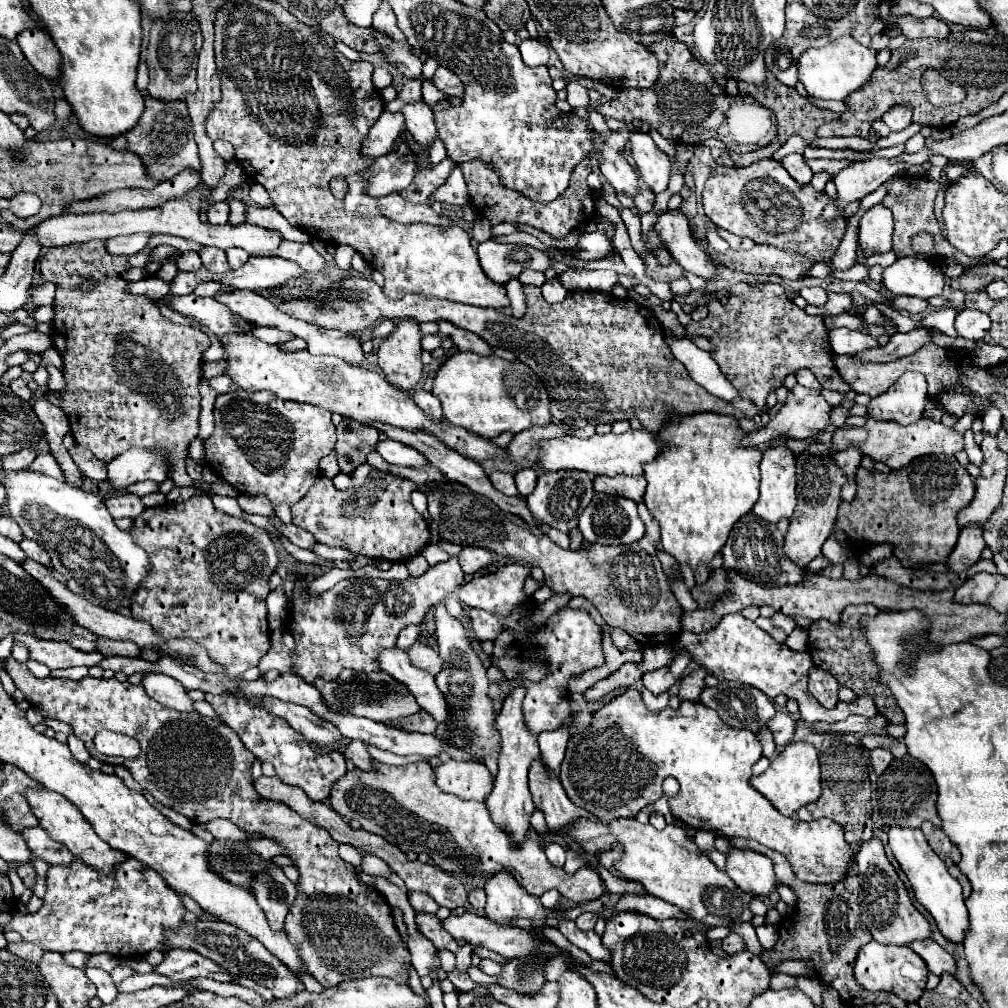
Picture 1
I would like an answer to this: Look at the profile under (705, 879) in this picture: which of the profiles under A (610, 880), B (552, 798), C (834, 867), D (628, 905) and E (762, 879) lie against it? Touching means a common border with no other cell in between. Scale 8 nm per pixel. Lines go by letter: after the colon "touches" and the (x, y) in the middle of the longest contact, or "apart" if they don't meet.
A: touches (637, 881)
B: touches (571, 824)
C: touches (613, 819)
D: touches (671, 903)
E: touches (737, 885)

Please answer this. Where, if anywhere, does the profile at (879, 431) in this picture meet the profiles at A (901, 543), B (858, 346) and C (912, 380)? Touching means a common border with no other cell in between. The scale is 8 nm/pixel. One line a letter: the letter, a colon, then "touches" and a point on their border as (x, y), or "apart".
A: touches (923, 455)
B: apart
C: touches (895, 422)

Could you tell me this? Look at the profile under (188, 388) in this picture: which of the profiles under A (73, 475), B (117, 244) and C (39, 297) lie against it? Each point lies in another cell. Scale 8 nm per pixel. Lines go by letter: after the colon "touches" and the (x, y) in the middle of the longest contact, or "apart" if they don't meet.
A: touches (61, 410)
B: touches (113, 253)
C: touches (55, 288)

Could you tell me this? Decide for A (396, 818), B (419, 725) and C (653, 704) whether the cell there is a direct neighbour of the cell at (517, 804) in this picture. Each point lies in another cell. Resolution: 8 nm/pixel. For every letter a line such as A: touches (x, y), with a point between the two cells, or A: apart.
A: touches (500, 826)
B: apart
C: apart

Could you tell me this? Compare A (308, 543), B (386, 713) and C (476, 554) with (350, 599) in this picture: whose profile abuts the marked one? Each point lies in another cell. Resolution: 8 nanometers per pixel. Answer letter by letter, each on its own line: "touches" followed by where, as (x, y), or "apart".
A: apart
B: touches (340, 672)
C: touches (461, 567)

